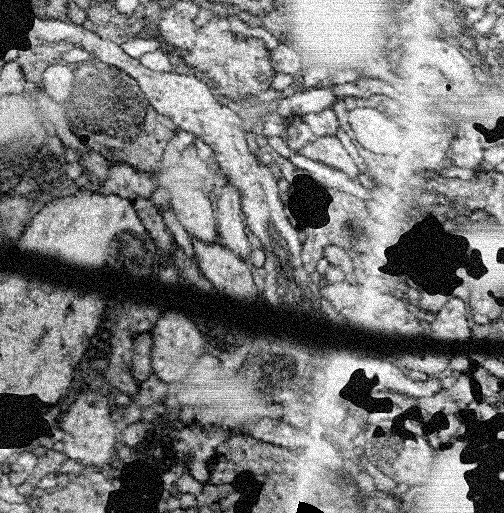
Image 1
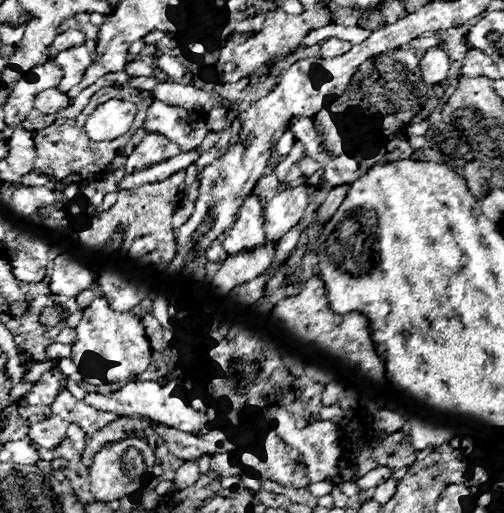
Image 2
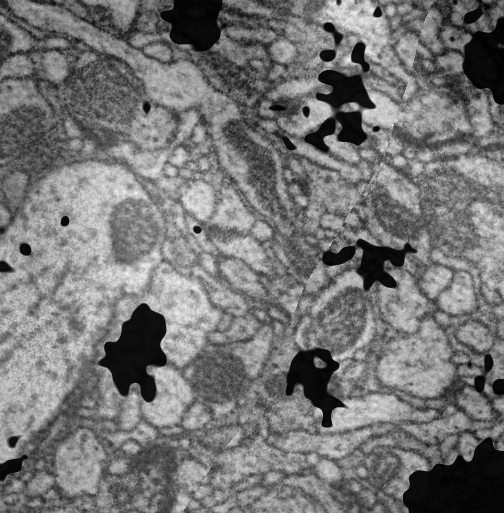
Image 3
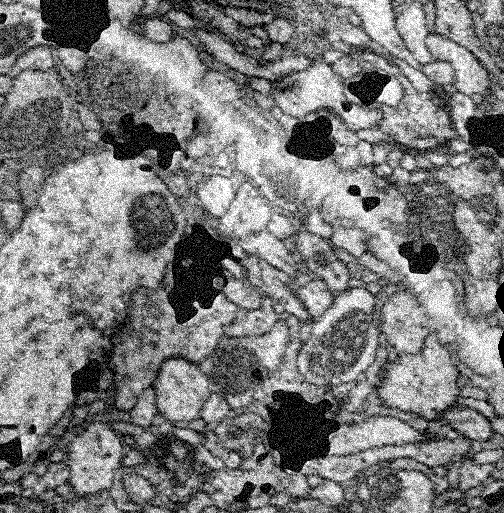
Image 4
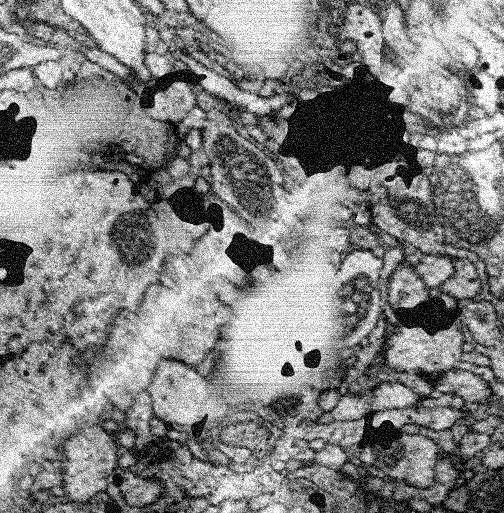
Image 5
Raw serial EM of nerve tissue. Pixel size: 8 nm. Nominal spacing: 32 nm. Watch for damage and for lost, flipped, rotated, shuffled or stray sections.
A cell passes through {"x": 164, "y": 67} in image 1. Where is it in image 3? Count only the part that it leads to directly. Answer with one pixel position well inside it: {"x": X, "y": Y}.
{"x": 160, "y": 51}

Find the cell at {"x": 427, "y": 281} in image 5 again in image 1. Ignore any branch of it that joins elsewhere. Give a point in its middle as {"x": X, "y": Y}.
{"x": 432, "y": 301}

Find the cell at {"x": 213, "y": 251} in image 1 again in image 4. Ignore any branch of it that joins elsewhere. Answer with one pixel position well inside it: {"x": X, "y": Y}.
{"x": 265, "y": 246}

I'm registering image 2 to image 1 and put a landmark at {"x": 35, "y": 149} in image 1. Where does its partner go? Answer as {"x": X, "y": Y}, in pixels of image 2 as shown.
{"x": 456, "y": 122}

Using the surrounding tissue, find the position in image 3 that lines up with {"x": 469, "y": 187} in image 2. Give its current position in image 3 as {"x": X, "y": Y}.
{"x": 24, "y": 196}

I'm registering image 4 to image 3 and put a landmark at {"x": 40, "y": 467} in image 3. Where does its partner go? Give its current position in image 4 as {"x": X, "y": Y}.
{"x": 56, "y": 460}

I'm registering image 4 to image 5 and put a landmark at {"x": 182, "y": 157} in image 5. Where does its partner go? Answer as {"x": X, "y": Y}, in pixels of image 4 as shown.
{"x": 205, "y": 135}

